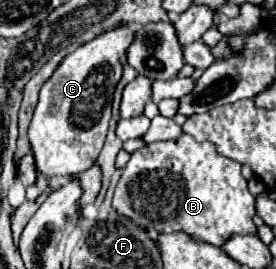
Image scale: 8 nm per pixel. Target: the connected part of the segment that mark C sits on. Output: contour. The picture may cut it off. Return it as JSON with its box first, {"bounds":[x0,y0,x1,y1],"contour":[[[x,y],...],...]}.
{"bounds":[29,26,133,182],"contour":[[[119,26],[111,32],[105,32],[91,42],[83,44],[75,52],[63,58],[61,66],[55,70],[55,74],[45,82],[45,86],[39,92],[39,102],[29,126],[29,142],[31,142],[31,152],[35,156],[35,168],[39,174],[43,174],[49,182],[53,178],[69,178],[77,176],[85,170],[89,170],[105,142],[107,134],[107,124],[111,118],[111,100],[113,100],[113,90],[115,84],[121,78],[121,62],[119,56],[127,50],[127,46],[133,40],[133,32],[127,26]]]}

